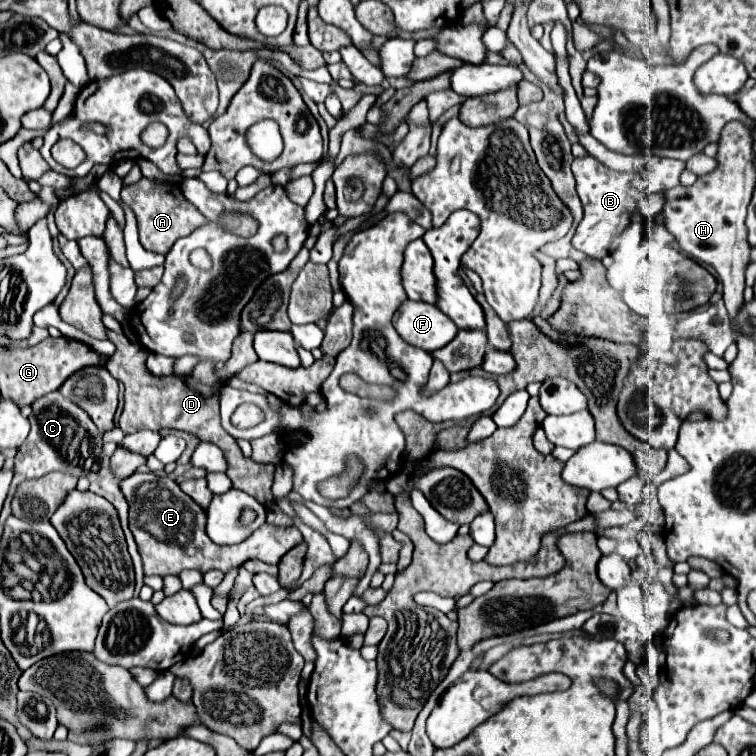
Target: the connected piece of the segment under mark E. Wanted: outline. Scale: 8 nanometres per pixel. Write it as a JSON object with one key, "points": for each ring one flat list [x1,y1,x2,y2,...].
{"points":[[132,474,120,482,120,490,130,506,130,530,138,544,138,554,142,558,146,576,180,574,186,568,196,568,202,574,212,568,228,572,234,566,242,566,250,558,278,564,288,550,302,542,302,534,296,526,276,528,272,524,264,524,240,544,216,546,206,534,206,512,200,510,192,498,184,496,180,486,170,476]]}

